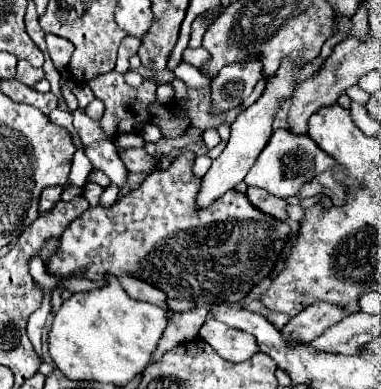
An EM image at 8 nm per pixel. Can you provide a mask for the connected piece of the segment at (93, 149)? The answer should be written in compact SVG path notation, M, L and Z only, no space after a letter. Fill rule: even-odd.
M109 139L85 147L85 153L95 169L101 169L111 179L113 185L123 189L123 185L127 183L127 169L115 151L115 145Z

